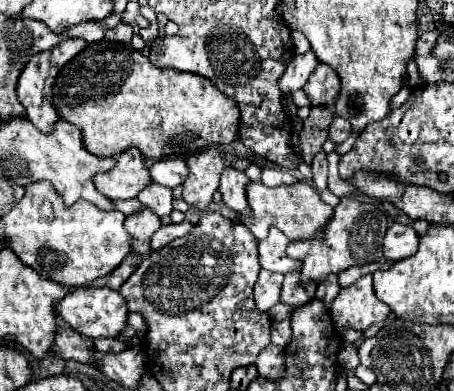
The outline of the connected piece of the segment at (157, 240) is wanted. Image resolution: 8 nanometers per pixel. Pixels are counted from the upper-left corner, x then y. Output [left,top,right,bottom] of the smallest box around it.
[150,220,194,250]

